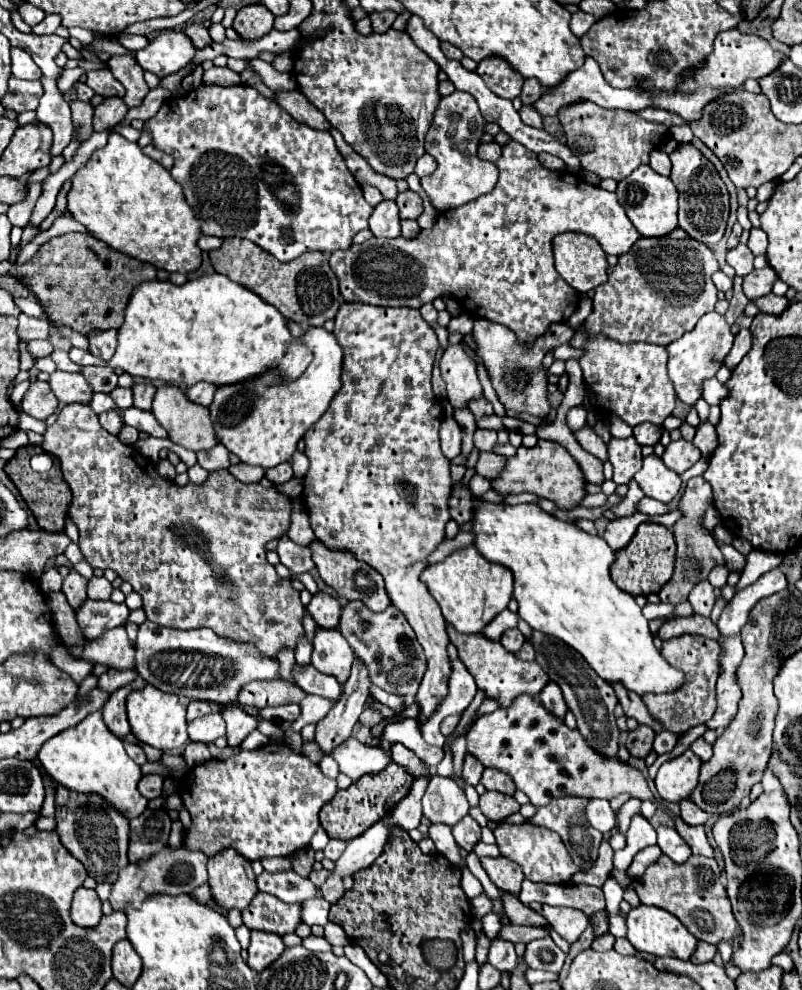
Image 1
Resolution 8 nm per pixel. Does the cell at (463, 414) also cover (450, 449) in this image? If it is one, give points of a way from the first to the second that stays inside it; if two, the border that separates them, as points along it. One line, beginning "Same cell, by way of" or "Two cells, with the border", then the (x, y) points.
Two cells, with the border (453, 417), (456, 420), (456, 423), (460, 424), (462, 430), (461, 454)

